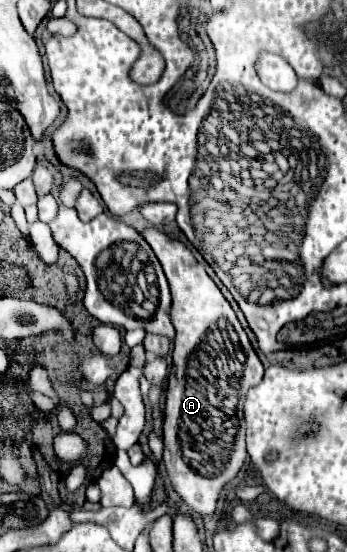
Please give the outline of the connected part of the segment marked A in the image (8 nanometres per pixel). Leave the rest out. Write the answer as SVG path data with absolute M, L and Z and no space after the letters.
M156 228L142 230L144 240L160 260L164 274L172 290L172 324L176 328L174 338L174 366L172 378L168 378L166 406L164 406L164 464L174 492L196 512L212 514L216 500L226 482L230 482L246 460L246 422L242 416L242 402L246 392L264 378L264 366L252 348L236 312L222 296L214 280L206 274L204 266L194 254L178 240L168 238Z

